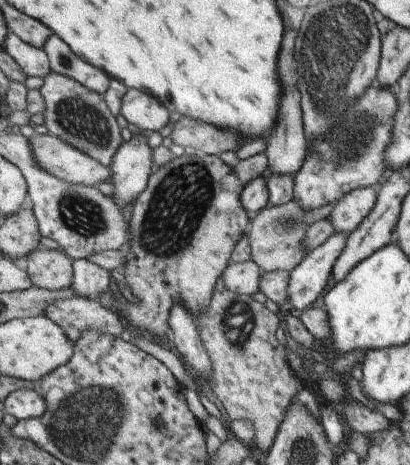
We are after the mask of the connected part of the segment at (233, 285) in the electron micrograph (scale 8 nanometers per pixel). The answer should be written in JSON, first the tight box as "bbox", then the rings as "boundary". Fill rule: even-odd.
{"bbox":[219,259,261,295],"boundary":[[[248,259],[242,263],[229,263],[219,279],[222,279],[224,289],[228,291],[234,291],[238,295],[252,295],[258,291],[261,274],[260,267],[252,259]]]}

